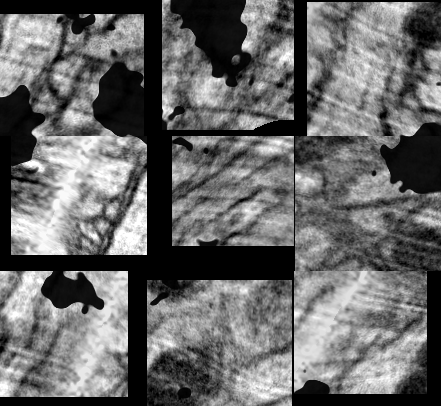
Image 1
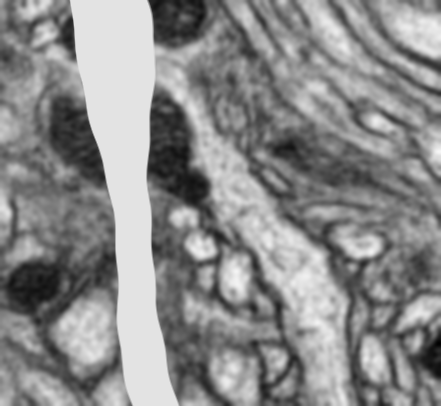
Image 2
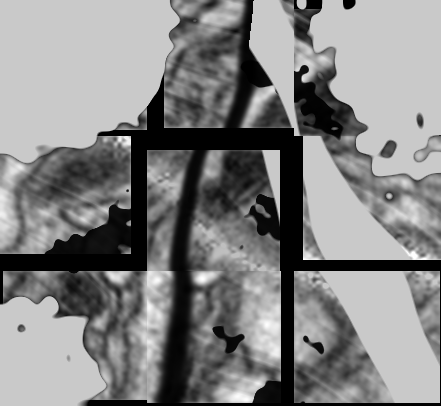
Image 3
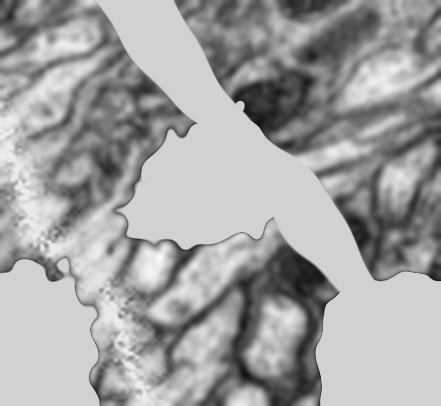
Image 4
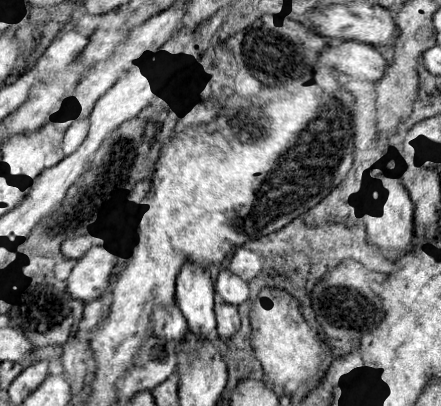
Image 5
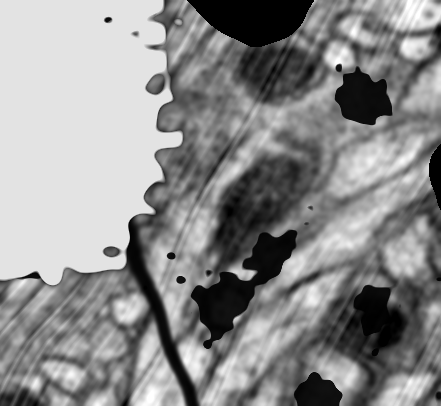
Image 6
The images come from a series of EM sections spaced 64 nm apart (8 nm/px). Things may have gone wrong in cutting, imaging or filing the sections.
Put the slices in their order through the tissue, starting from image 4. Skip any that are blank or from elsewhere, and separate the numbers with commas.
4, 6, 1, 2, 3, 5

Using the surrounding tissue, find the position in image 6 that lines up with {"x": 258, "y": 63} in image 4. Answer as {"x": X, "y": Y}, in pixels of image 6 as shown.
{"x": 241, "y": 155}

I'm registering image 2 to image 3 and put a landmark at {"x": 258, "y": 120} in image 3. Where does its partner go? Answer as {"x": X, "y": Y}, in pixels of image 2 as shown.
{"x": 183, "y": 131}

